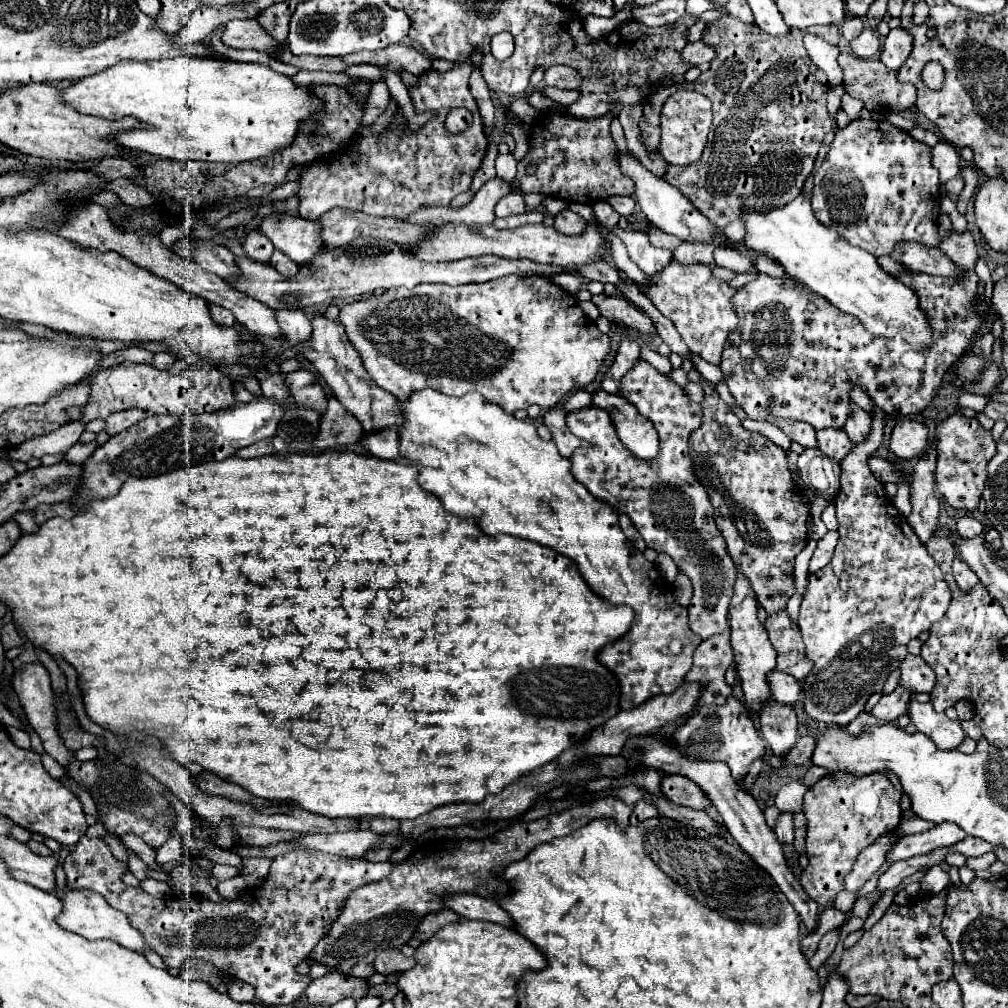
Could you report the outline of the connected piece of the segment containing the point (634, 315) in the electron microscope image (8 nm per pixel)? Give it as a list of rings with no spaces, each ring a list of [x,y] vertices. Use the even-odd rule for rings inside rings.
[[[601,293],[601,295],[593,295],[591,301],[597,305],[599,313],[603,317],[607,317],[611,323],[615,323],[619,327],[625,325],[625,327],[637,329],[641,333],[655,333],[653,321],[625,297]]]

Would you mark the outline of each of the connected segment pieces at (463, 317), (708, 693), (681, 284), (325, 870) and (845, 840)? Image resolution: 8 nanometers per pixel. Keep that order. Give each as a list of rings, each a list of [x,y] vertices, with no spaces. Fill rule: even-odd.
[[[507,275],[505,279],[493,279],[489,283],[471,283],[471,285],[457,285],[457,287],[439,285],[439,283],[421,283],[421,285],[415,285],[413,289],[393,287],[393,289],[387,289],[383,295],[369,295],[369,297],[345,303],[341,307],[339,321],[345,325],[347,337],[353,343],[353,347],[359,351],[363,365],[369,371],[369,375],[373,377],[373,381],[379,387],[383,387],[385,391],[393,393],[399,401],[409,399],[409,395],[413,391],[421,391],[425,387],[431,387],[435,391],[441,391],[445,395],[455,395],[455,397],[461,397],[475,389],[477,393],[483,395],[483,399],[487,403],[497,403],[507,413],[513,413],[517,409],[527,409],[529,405],[539,405],[541,409],[553,409],[553,407],[561,405],[575,389],[591,383],[595,379],[597,371],[601,369],[605,355],[609,353],[609,337],[605,333],[601,333],[599,329],[595,329],[595,323],[585,317],[585,313],[579,309],[577,299],[571,293],[557,287],[547,277],[545,279],[537,279],[537,277],[521,279],[517,275]]]
[[[729,631],[699,643],[693,655],[693,669],[685,675],[685,681],[697,681],[703,685],[703,695],[695,711],[705,703],[725,703],[731,695],[731,687],[725,683],[725,671],[731,663],[733,649],[729,645]]]
[[[673,259],[669,267],[665,267],[663,273],[653,275],[651,285],[641,291],[655,303],[655,307],[665,317],[673,319],[679,335],[693,353],[701,355],[705,361],[713,365],[721,363],[721,351],[727,343],[727,335],[737,327],[737,315],[729,301],[735,289],[731,289],[725,281],[715,279],[711,275],[711,269],[705,265],[685,267]],[[711,343],[715,343],[715,353],[709,353]]]
[[[83,835],[77,843],[75,853],[71,853],[65,859],[63,869],[67,873],[69,887],[93,889],[101,893],[111,907],[125,913],[133,929],[141,931],[143,939],[147,939],[149,947],[155,949],[155,953],[163,959],[163,963],[169,969],[181,969],[185,959],[189,957],[211,961],[225,977],[239,977],[251,983],[257,989],[257,997],[255,997],[257,1003],[277,1007],[277,1005],[293,1003],[309,985],[311,979],[299,975],[295,967],[297,963],[309,957],[313,945],[317,945],[317,941],[325,935],[325,931],[337,919],[337,915],[341,913],[343,899],[353,889],[367,885],[371,881],[379,881],[383,875],[387,875],[387,871],[383,871],[383,867],[387,865],[391,863],[369,863],[363,859],[347,859],[347,857],[329,855],[323,851],[293,851],[293,853],[275,857],[267,879],[261,885],[249,887],[239,899],[215,903],[205,897],[203,899],[195,897],[195,901],[191,901],[191,909],[183,909],[181,901],[177,899],[157,899],[157,897],[147,895],[141,887],[125,885],[121,881],[121,875],[127,871],[127,867],[111,855],[103,839],[89,839],[87,835]]]
[[[829,773],[807,789],[803,797],[803,813],[807,817],[809,865],[801,873],[799,883],[809,899],[819,905],[819,913],[833,905],[837,893],[845,889],[845,875],[853,869],[857,855],[879,835],[893,831],[901,823],[901,796],[881,773],[861,779],[845,773]]]

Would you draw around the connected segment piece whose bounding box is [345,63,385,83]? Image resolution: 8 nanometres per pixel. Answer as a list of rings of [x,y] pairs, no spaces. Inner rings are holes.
[[[363,63],[363,65],[353,65],[353,67],[349,67],[345,73],[347,73],[347,75],[353,75],[353,77],[373,79],[373,83],[385,81],[385,77],[381,75],[381,71],[379,71],[377,67],[373,67],[373,65],[367,65],[367,63]]]

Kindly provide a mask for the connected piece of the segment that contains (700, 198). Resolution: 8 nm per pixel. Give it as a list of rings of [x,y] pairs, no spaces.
[[[731,15],[707,23],[703,31],[701,41],[713,47],[717,55],[711,61],[709,71],[701,73],[691,89],[707,95],[713,103],[709,141],[697,163],[687,167],[669,165],[663,179],[677,187],[717,227],[735,221],[743,207],[769,211],[793,201],[813,169],[825,133],[835,127],[835,119],[827,111],[827,75],[809,59],[803,45],[805,31],[789,29],[789,33],[791,35],[783,37],[765,35],[759,27],[741,23]]]

